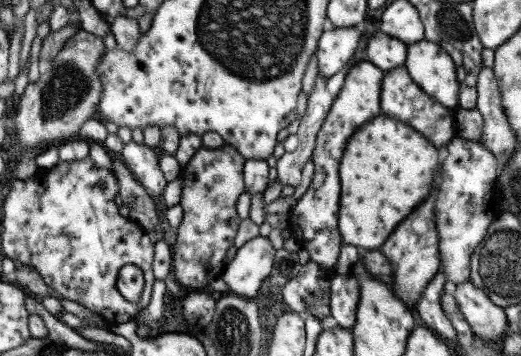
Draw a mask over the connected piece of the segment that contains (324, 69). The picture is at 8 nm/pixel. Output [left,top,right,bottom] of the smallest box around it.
[316,26,362,79]

